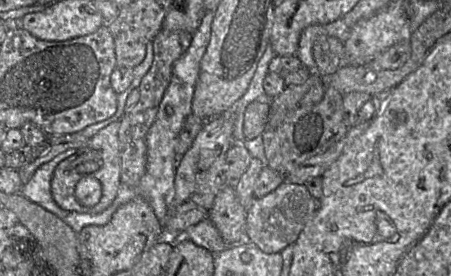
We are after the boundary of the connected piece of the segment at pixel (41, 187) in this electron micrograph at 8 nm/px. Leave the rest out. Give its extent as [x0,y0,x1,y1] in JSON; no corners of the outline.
[20,149,77,219]

